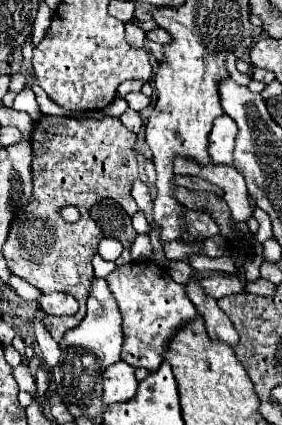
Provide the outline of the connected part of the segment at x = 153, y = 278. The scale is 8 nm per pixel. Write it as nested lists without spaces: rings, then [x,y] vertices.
[[[151,260],[117,266],[105,280],[123,316],[125,344],[121,358],[133,368],[147,368],[149,372],[157,370],[175,332],[179,332],[183,324],[197,318],[197,310],[187,296],[187,286],[177,284],[165,268]]]

